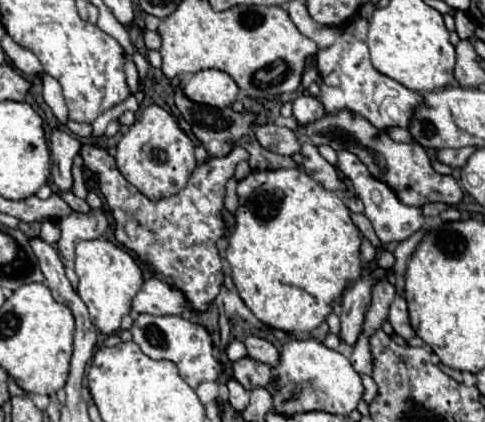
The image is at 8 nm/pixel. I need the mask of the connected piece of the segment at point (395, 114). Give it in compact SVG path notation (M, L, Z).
M351 42L345 46L341 62L339 62L339 78L341 84L339 86L325 86L321 82L321 94L319 100L323 102L327 114L337 112L337 110L353 110L357 114L361 114L363 118L367 118L369 122L373 122L377 128L385 128L385 126L399 126L399 128L407 128L407 118L411 118L411 106L415 106L415 102L419 102L419 94L401 86L399 82L379 74L369 60L369 50L365 42Z

